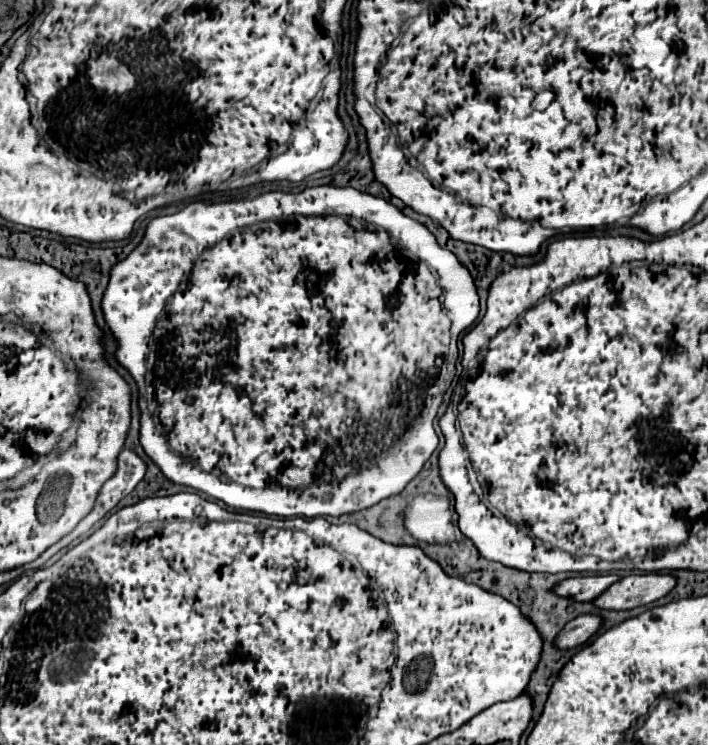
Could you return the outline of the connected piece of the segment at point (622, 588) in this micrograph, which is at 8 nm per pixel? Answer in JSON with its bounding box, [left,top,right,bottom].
[594,574,676,610]

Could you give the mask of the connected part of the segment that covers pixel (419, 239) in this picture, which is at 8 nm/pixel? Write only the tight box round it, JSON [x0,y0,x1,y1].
[102,186,480,518]

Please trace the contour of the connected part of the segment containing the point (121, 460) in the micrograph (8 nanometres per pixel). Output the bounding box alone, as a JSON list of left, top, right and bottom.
[26,450,146,570]

